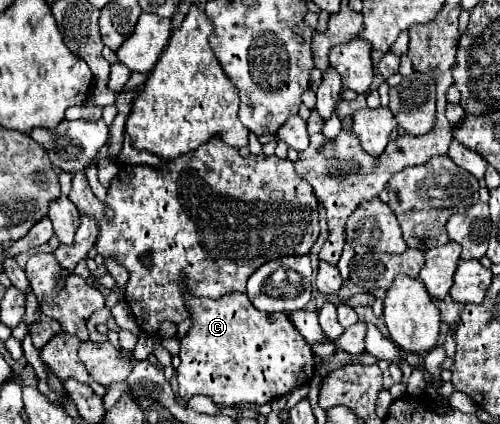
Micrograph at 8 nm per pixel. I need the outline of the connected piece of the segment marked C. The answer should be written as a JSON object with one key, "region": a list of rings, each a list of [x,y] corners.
{"region":[[[185,294],[185,302],[191,308],[193,328],[181,338],[181,364],[175,374],[181,398],[203,394],[219,406],[261,406],[287,396],[315,376],[311,346],[287,320],[287,314],[267,318],[267,314],[253,308],[245,294],[223,296],[221,300]]]}

